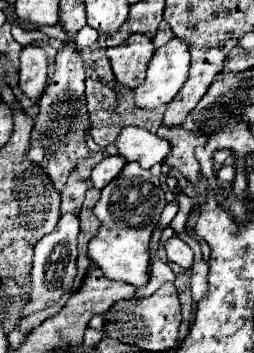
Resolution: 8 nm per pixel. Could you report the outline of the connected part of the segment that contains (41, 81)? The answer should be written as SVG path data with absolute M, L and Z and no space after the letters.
M29 44L23 48L19 58L19 90L31 100L37 102L41 92L47 86L47 56L45 50Z

